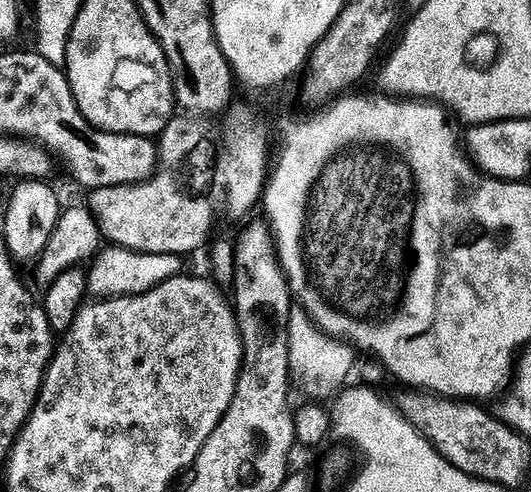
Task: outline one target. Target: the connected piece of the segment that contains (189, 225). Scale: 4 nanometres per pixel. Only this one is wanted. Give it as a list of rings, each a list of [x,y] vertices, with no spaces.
[[[170,121],[160,139],[159,165],[152,178],[130,186],[99,188],[88,195],[88,205],[97,217],[106,241],[141,254],[177,257],[208,245],[215,222],[213,198],[209,194],[192,194],[185,187],[185,166],[181,162],[187,161],[197,149],[207,149],[213,138],[201,123],[204,121],[177,121]]]

